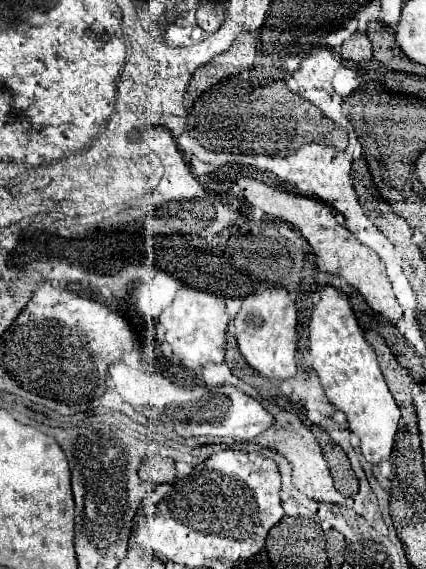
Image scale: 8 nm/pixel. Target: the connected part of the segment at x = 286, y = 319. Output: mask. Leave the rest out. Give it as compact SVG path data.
M267 288L243 300L241 312L235 316L237 344L245 362L269 380L287 380L297 372L297 310L283 288Z

